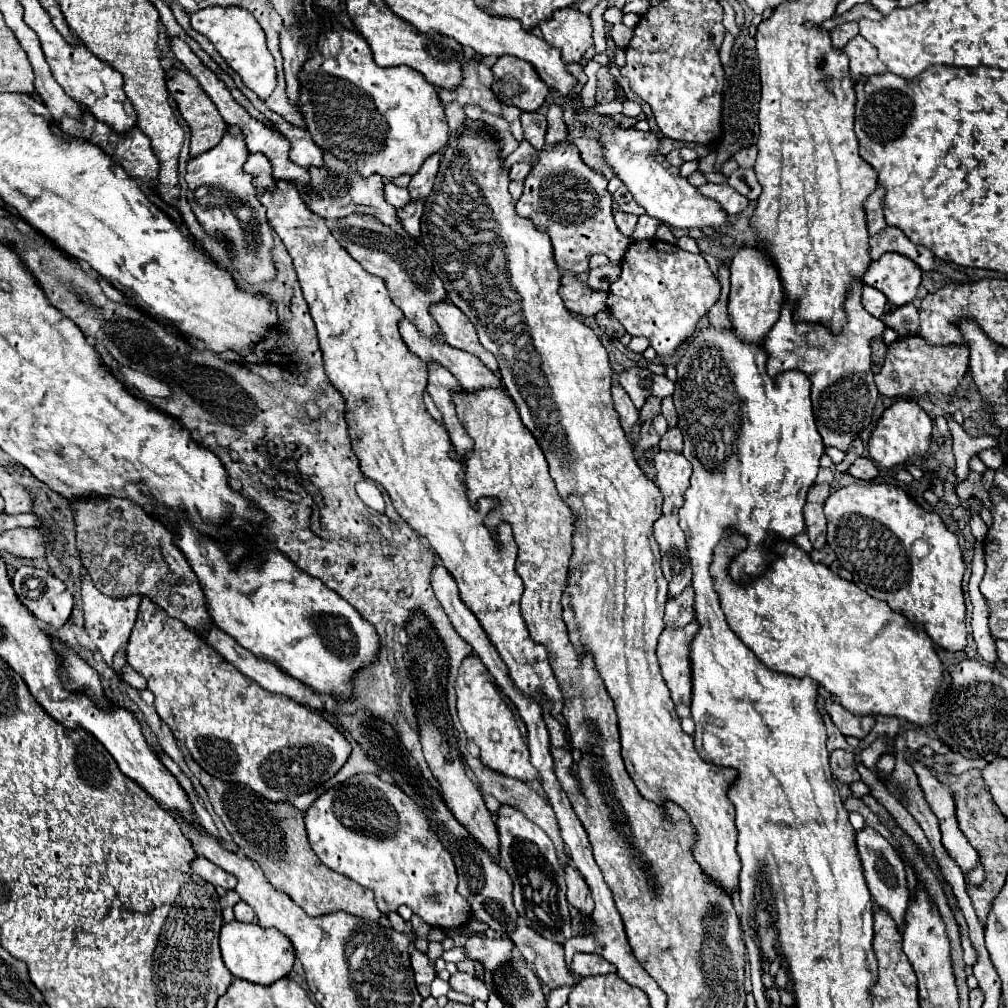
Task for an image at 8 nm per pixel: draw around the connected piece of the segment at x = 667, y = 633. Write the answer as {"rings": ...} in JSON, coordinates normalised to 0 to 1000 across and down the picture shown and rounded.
{"rings":[[[689,615],[678,623],[660,623],[652,643],[658,673],[666,685],[670,704],[676,712],[686,708],[686,657],[682,655],[682,639],[686,639],[691,625],[693,619],[689,619]]]}

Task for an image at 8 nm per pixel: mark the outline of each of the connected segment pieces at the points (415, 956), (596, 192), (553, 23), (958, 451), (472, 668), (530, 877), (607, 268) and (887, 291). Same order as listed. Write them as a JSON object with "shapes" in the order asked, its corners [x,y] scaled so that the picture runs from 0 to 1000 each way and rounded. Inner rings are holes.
{"shapes":[[[[410,942],[408,944],[408,958],[412,962],[412,974],[414,974],[414,982],[420,990],[426,988],[426,976],[430,974],[430,970],[434,968],[432,956],[424,950],[424,946]]],[[[557,141],[535,153],[533,163],[521,177],[519,192],[511,204],[515,214],[525,216],[533,228],[547,234],[553,264],[568,272],[578,272],[584,268],[584,256],[588,252],[596,250],[606,260],[616,260],[626,242],[626,236],[622,238],[608,220],[606,200],[602,177],[578,163],[572,145]]],[[[568,6],[553,10],[551,16],[537,22],[535,28],[541,42],[557,50],[557,58],[561,63],[574,62],[578,52],[588,46],[586,18]]],[[[941,411],[939,413],[939,423],[941,423],[941,429],[945,433],[945,450],[947,450],[947,470],[949,470],[949,478],[955,478],[961,474],[961,456],[963,452],[967,452],[971,446],[975,444],[983,444],[983,442],[989,442],[991,437],[985,435],[985,433],[973,433],[973,435],[963,435],[955,429],[953,421],[949,421],[945,417],[945,413]]],[[[463,651],[459,655],[451,677],[451,685],[453,685],[453,706],[455,706],[457,720],[463,732],[475,740],[477,756],[487,764],[501,768],[505,772],[513,772],[517,776],[535,774],[535,766],[531,766],[531,760],[525,754],[523,736],[519,734],[513,722],[512,713],[516,711],[499,694],[495,683],[491,681],[489,673],[485,671],[485,665],[475,655],[475,651]]],[[[497,800],[493,808],[493,823],[497,831],[499,859],[509,873],[509,893],[515,911],[535,925],[539,931],[561,937],[568,927],[564,895],[561,891],[561,865],[545,829],[517,806],[507,800]]],[[[600,262],[600,264],[594,264],[590,268],[584,268],[584,274],[582,274],[582,282],[590,288],[604,288],[604,284],[614,276],[614,262]]],[[[876,252],[860,266],[856,282],[874,288],[888,304],[896,304],[910,294],[914,272],[914,266],[906,258],[894,252]]]]}

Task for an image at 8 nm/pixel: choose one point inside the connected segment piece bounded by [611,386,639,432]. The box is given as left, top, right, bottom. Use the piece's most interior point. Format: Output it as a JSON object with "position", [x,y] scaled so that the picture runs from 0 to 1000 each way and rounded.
{"position":[617,400]}

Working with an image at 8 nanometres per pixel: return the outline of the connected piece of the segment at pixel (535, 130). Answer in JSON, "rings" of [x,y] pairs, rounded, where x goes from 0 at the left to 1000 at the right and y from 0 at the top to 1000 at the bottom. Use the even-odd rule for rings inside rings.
{"rings":[[[519,111],[517,113],[517,123],[519,123],[519,131],[521,131],[521,139],[537,149],[541,145],[541,115],[537,111]]]}

